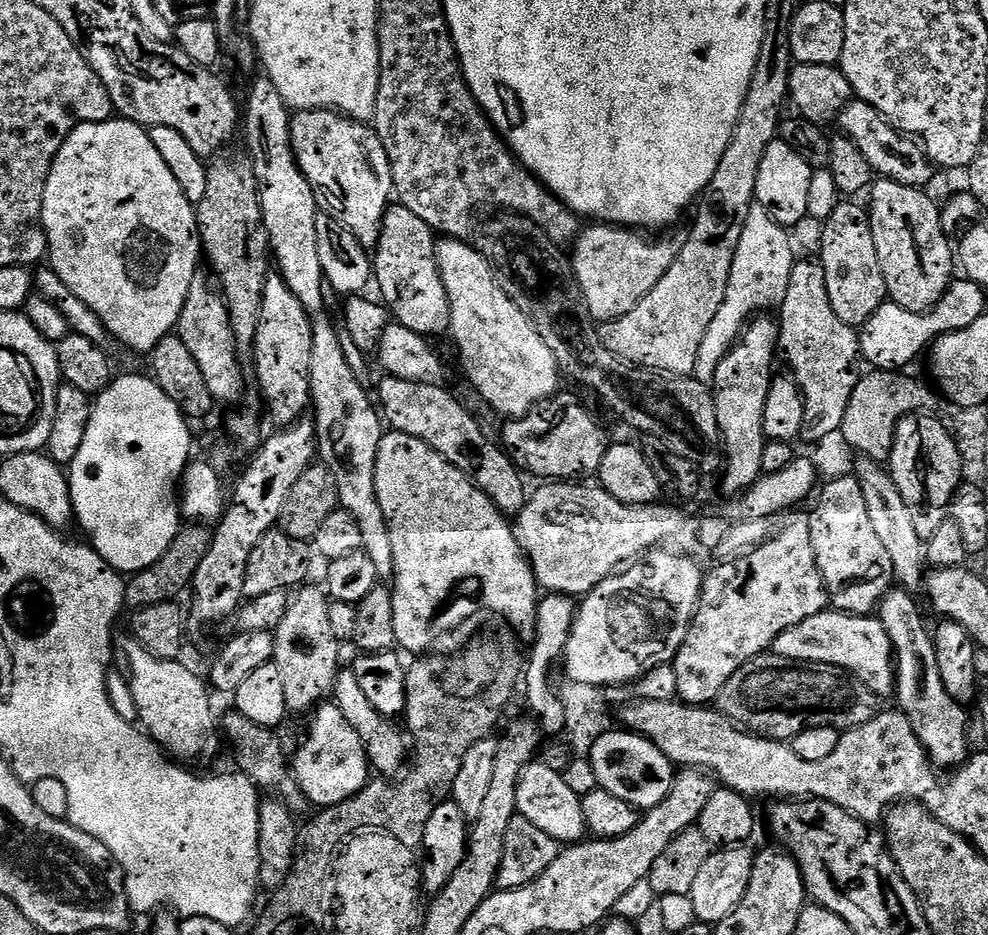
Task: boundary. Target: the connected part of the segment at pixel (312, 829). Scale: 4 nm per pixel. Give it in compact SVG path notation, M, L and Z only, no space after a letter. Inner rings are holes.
M505 639L480 641L472 645L471 651L460 656L460 659L428 660L406 668L406 706L402 716L403 719L408 719L406 732L414 745L410 763L395 778L369 779L368 785L354 798L319 809L315 813L317 816L305 828L303 825L299 829L295 852L330 852L332 844L336 844L336 840L340 840L344 832L355 832L356 828L383 829L386 833L399 837L409 848L419 849L424 842L424 827L430 814L434 814L436 807L452 795L454 778L458 778L458 770L462 770L462 758L466 758L466 750L470 750L474 742L495 733L492 731L500 720L500 711L511 702L512 695L516 692L516 683L521 683L525 665L525 657L517 654L516 648Z

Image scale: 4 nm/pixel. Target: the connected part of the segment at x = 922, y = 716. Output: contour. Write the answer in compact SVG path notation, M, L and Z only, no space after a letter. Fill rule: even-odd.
M889 590L884 593L878 604L878 619L886 628L890 636L894 653L894 669L896 672L896 687L894 689L895 707L910 722L914 734L918 734L918 742L928 752L928 758L940 770L955 770L968 759L968 716L965 705L956 703L956 700L946 694L942 686L942 676L938 674L938 658L934 654L932 632L924 625L920 617L920 608L912 600L913 597L904 590Z

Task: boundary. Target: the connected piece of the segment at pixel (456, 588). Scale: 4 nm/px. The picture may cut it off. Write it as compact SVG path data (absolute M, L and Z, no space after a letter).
M388 430L380 437L374 486L388 523L390 547L394 549L394 570L390 577L394 634L397 645L404 652L432 644L440 632L460 624L459 621L476 611L481 602L487 609L505 616L506 622L510 622L510 626L519 633L521 641L533 639L538 603L536 575L532 573L527 556L520 550L509 517L498 511L471 478L462 474L462 470L450 466L450 462L426 446L426 442L410 438L410 434Z

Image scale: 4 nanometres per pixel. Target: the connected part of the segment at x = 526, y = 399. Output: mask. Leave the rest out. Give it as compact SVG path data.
M444 238L436 245L436 261L450 302L450 336L456 339L456 348L460 351L460 364L464 367L473 390L494 411L501 412L504 418L524 416L543 400L555 396L558 391L558 365L554 354L550 354L550 346L542 342L538 330L534 330L526 314L522 314L522 310L518 310L518 306L514 306L514 302L510 302L508 295L500 289L490 266L484 261L483 254L471 243Z

